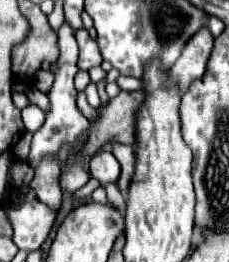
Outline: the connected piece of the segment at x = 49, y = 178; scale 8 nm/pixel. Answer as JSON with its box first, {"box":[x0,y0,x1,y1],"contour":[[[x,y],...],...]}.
{"box":[29,156,61,210],"contour":[[[47,156],[45,160],[39,162],[39,166],[35,168],[35,176],[29,182],[29,188],[35,190],[37,198],[43,200],[53,210],[59,210],[59,206],[61,206],[59,176],[61,176],[59,164],[51,156]]]}

